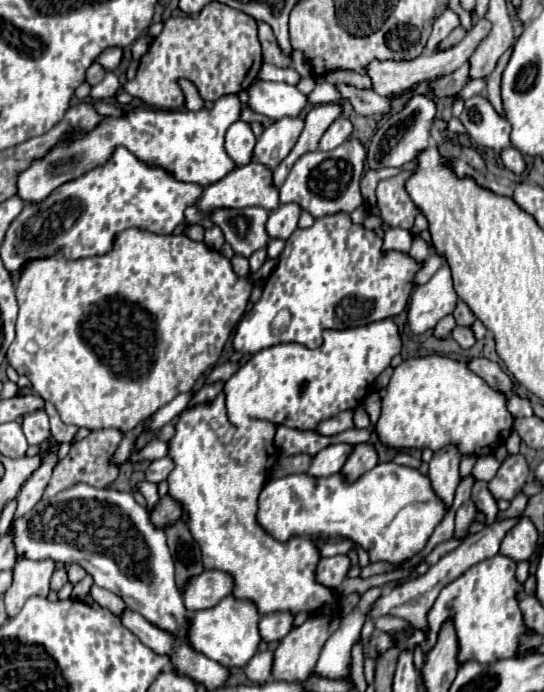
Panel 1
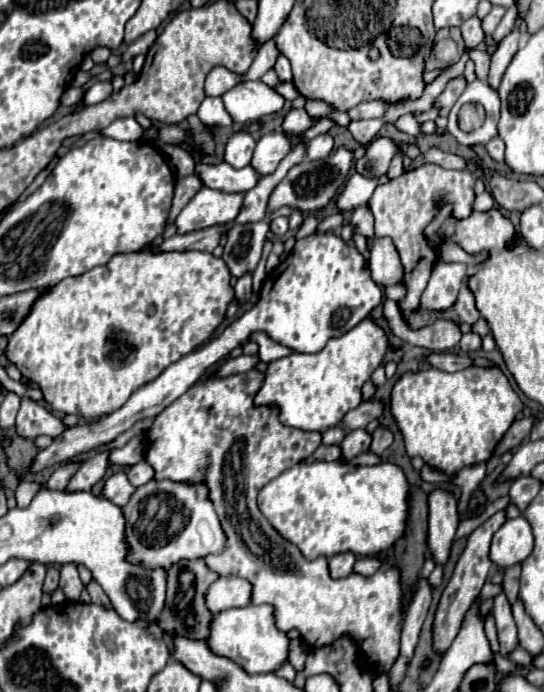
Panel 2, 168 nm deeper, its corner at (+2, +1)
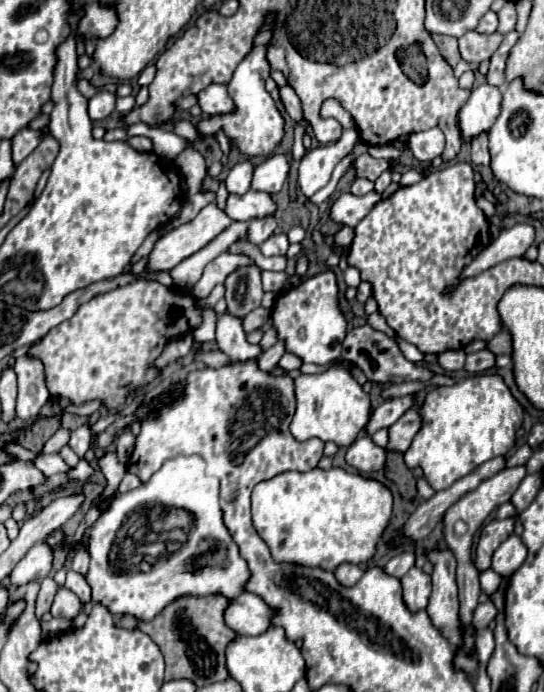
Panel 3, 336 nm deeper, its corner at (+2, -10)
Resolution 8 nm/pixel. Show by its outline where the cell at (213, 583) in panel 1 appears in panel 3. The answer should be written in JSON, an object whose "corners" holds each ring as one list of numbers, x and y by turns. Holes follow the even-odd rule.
{"corners":[[245,591,239,599,231,601,225,611,225,623,237,635,261,635,271,627,271,619,277,611,269,607,259,595]]}

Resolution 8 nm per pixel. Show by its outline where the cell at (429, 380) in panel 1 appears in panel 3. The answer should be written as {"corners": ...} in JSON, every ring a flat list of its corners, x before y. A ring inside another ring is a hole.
{"corners":[[481,375,429,391,421,417,423,427,405,453,405,463,409,469,419,465,429,485,435,491,443,491,485,461,509,453,523,423,523,409,499,375]]}

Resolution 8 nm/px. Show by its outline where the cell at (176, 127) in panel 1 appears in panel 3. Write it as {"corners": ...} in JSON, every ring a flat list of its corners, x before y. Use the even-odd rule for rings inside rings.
{"corners":[[249,189,245,195,229,195,225,213,233,221,251,221,251,219,261,219,261,217,277,215,279,209,273,203,271,195]]}

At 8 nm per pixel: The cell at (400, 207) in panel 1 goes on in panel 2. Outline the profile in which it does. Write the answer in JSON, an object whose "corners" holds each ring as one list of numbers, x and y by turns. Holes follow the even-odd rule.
{"corners":[[423,164,411,172,405,172,399,178,393,178,385,184,379,184,369,200,369,208,375,216,375,234,393,238,393,242,399,250,403,268,405,268,403,282,407,284,407,298,401,302,401,310,403,310,403,316,411,328,427,326,437,318,449,318,449,320,455,320,457,324,459,322,473,324,479,318,479,310,475,308,475,298,465,284,463,284,459,298,451,310,445,310,445,312,421,312,419,310,419,296,431,276,433,262,435,262,435,250,431,246,427,246,427,240,423,236,423,228,435,218,437,210,435,210,433,202,439,196,443,196,443,202,453,204,453,214,457,218,469,216,473,196,475,196,473,194,473,174,467,170,445,170,437,164]]}

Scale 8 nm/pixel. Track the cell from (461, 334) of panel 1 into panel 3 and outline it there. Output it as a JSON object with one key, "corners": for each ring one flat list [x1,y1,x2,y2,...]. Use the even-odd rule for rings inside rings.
{"corners":[[487,349,467,355,467,361,465,361,465,371,467,373,483,373,483,371,493,369,493,367,495,367,495,355]]}

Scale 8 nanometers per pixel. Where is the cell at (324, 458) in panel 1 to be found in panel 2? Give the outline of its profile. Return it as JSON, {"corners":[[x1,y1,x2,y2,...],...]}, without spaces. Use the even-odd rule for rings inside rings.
{"corners":[[351,430,345,436,345,440,339,444,341,446,341,464,347,464,361,452,367,452,369,444,371,444,371,436,365,430]]}

